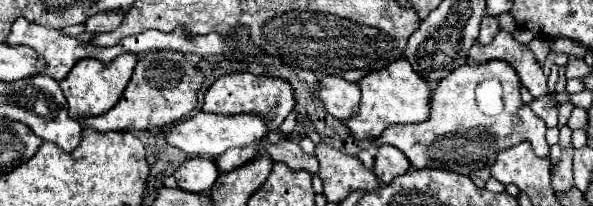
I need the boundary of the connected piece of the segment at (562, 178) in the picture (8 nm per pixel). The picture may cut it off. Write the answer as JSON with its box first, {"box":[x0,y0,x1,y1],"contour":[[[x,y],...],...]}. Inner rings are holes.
{"box":[552,146,574,190],"contour":[[[568,146],[566,150],[562,150],[562,156],[558,160],[558,164],[554,164],[552,168],[552,188],[558,190],[568,190],[574,186],[572,180],[572,152],[574,148]]]}

